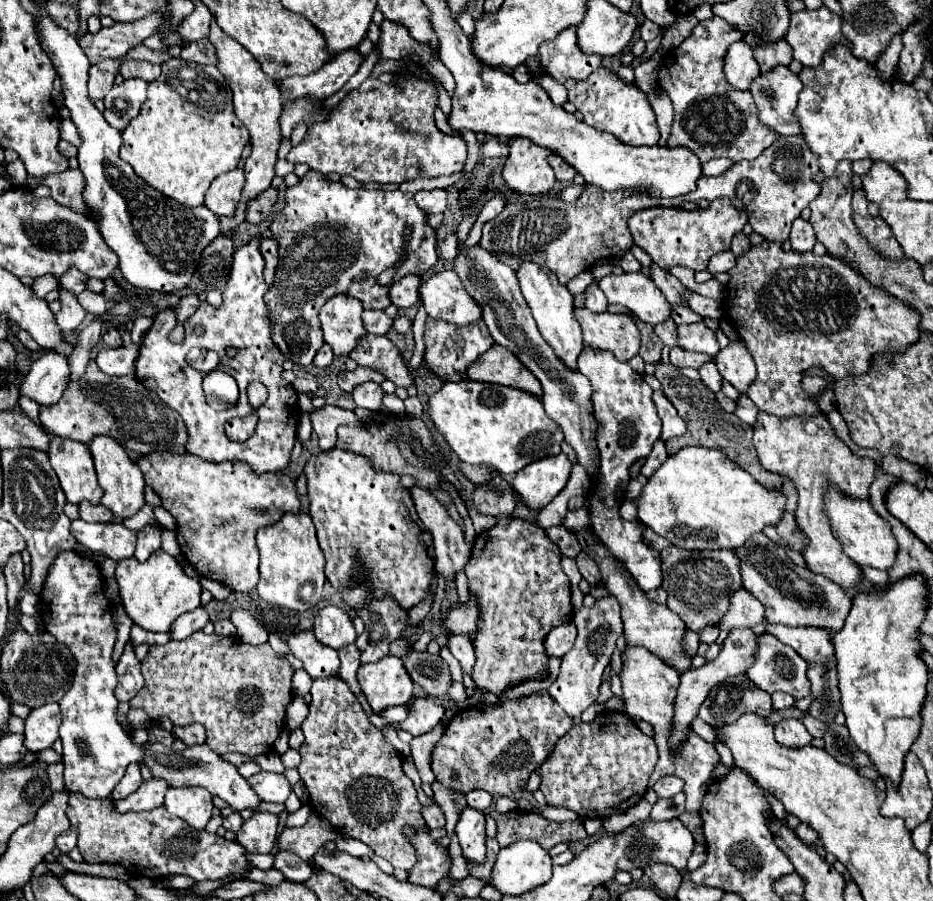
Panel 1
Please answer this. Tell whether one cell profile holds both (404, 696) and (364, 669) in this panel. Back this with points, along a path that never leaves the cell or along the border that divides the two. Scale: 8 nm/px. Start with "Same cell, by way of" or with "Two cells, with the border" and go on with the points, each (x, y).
Same cell, by way of (391, 695), (368, 669)

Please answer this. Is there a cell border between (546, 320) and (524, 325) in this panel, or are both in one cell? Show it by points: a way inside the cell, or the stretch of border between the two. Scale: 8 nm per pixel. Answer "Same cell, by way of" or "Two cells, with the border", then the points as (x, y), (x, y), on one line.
Two cells, with the border (520, 286), (520, 291), (523, 293), (528, 307), (531, 309), (539, 332), (543, 335), (545, 342), (553, 349), (555, 356), (559, 358)

